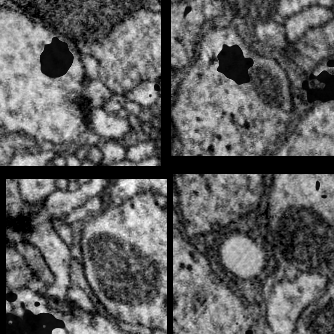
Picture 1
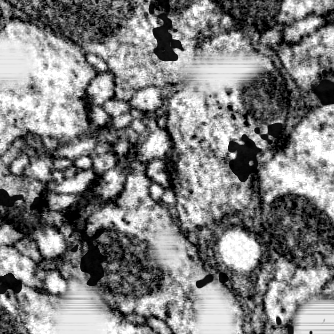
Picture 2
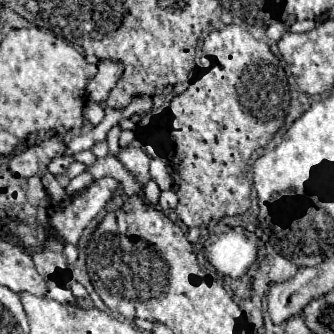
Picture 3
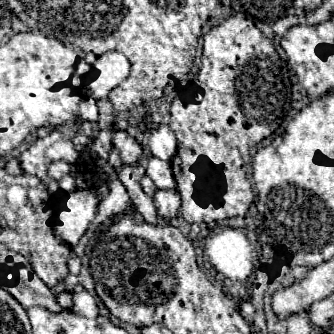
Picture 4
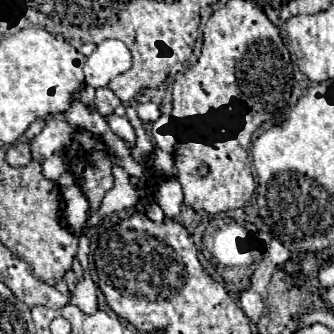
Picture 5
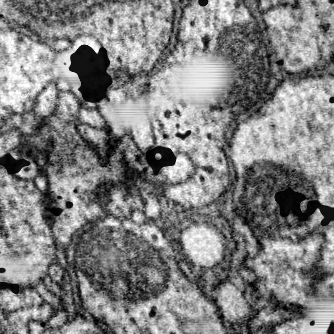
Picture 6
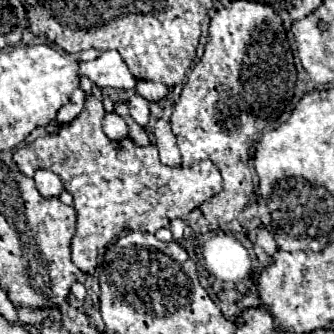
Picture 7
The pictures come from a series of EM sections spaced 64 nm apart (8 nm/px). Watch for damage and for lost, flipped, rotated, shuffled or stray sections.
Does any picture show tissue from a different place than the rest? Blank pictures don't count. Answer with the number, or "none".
none

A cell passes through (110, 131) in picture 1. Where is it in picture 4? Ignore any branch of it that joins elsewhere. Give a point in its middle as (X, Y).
(89, 107)

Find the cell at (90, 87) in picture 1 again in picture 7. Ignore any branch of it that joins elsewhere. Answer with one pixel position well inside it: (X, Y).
(110, 71)

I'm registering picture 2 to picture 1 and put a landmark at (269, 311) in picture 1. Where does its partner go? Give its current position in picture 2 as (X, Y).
(263, 304)

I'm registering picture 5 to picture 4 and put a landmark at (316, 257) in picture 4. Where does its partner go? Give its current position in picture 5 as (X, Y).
(317, 247)

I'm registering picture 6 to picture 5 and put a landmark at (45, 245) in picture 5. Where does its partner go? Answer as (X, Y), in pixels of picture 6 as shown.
(21, 243)

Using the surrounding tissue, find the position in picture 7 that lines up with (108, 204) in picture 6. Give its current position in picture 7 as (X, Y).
(131, 217)

